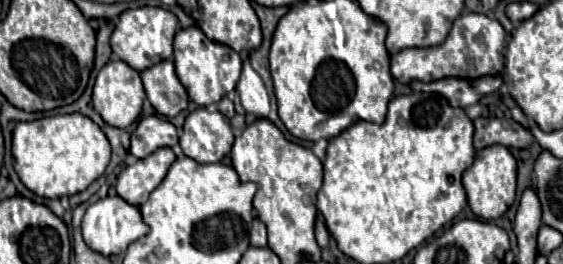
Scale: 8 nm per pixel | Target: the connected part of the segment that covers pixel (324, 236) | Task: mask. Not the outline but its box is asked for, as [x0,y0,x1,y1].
[316,217,330,247]

